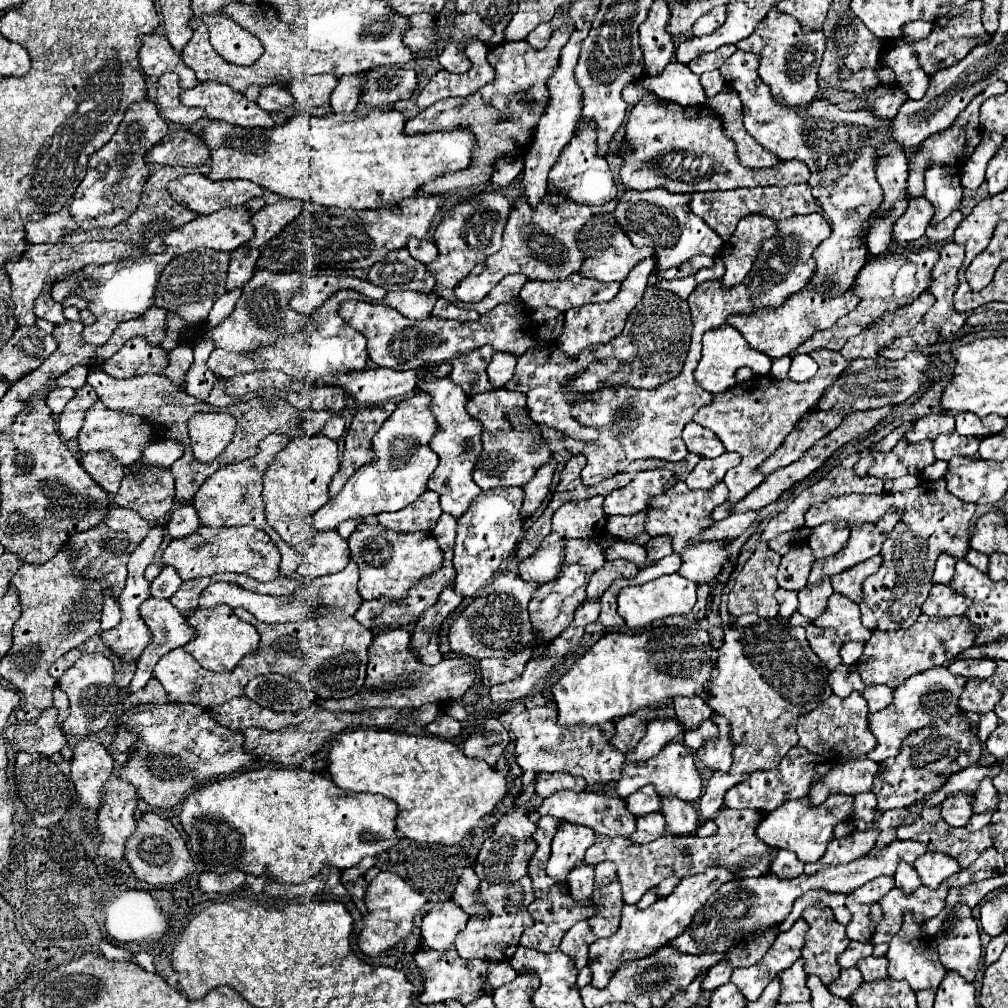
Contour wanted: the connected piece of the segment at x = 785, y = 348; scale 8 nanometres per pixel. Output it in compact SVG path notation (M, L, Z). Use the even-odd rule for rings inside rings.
M823 284L821 288L813 288L813 286L805 286L803 290L795 292L793 296L789 296L789 300L779 306L779 308L763 308L757 310L755 314L735 314L729 316L729 324L735 326L745 340L749 342L751 348L767 354L769 358L781 358L787 356L791 352L795 352L797 346L801 346L805 340L809 340L809 336L813 336L813 332L831 328L841 316L849 314L855 306L857 306L857 298L851 296L851 290L841 294L839 298L823 298L823 292L829 288L829 284Z

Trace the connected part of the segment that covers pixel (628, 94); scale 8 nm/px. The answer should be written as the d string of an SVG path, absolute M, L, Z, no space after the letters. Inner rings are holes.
M631 84L631 86L627 86L627 88L623 90L623 98L625 98L627 104L637 104L637 102L643 100L645 96L655 96L655 94L649 92L649 90L645 90L645 88L639 86L639 84Z

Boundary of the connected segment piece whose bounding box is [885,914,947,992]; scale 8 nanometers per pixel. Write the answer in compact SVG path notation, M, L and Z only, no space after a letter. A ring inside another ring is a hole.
M905 914L901 934L893 936L893 940L889 942L889 950L885 954L887 960L889 960L889 978L907 982L913 988L913 992L921 992L921 990L933 990L935 992L939 988L941 980L945 978L947 970L939 962L935 942L931 942L931 940L927 940L923 936L915 936L917 932L923 932L923 926L919 922L915 922L913 916Z

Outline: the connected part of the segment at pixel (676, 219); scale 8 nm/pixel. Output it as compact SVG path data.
M665 188L645 192L627 190L619 198L613 216L635 246L667 248L667 268L683 264L697 254L717 256L723 248L723 240L699 216L691 212L689 198L689 194L671 194Z

